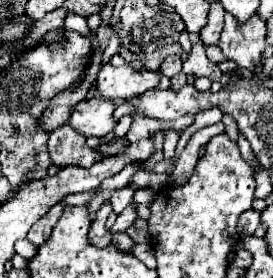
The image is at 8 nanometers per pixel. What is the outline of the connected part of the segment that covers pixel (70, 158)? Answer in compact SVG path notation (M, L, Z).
M61 126L49 134L49 156L51 164L63 168L63 166L93 166L97 160L107 158L97 150L91 150L85 144L85 136L79 132Z

